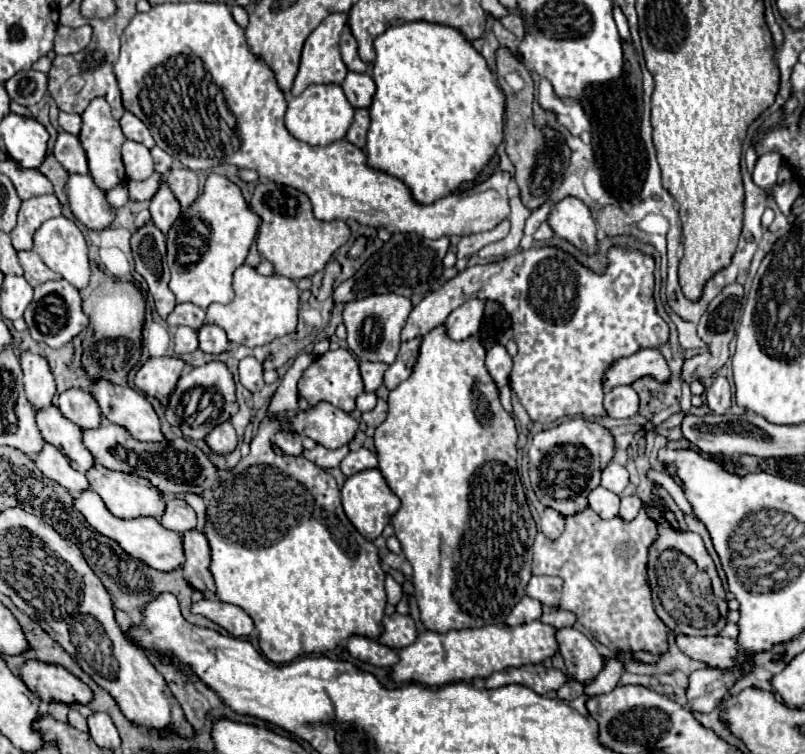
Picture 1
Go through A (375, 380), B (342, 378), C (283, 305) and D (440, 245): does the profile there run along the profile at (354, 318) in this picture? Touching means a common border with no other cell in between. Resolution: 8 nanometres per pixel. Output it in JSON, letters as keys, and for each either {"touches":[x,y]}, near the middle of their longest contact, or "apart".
{"A":{"touches":[374,361]},"B":{"touches":[353,354]},"C":"apart","D":{"touches":[379,293]}}

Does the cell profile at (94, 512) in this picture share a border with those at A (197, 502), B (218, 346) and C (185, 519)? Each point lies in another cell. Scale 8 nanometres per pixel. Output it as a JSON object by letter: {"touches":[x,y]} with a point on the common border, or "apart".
{"A":"apart","B":"apart","C":{"touches":[168,528]}}

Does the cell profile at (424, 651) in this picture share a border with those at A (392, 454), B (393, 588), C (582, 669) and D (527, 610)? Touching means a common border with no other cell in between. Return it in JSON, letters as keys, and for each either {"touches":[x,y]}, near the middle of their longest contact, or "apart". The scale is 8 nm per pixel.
{"A":{"touches":[465,628]},"B":"apart","C":{"touches":[557,640]},"D":{"touches":[521,624]}}

